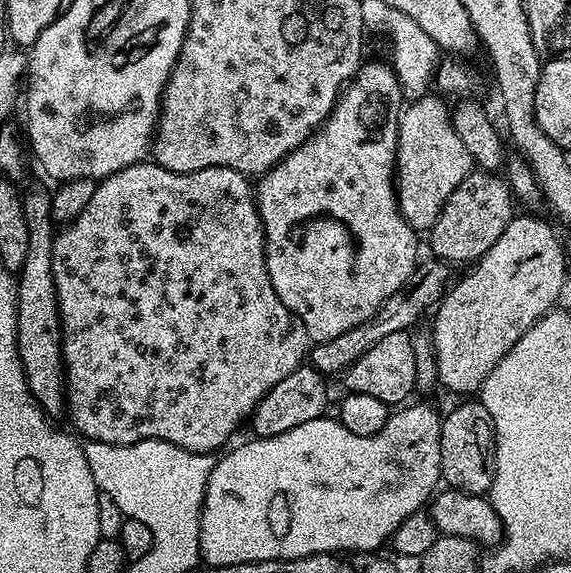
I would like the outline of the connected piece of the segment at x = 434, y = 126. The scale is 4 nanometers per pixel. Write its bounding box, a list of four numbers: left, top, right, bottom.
[395,93,475,233]

